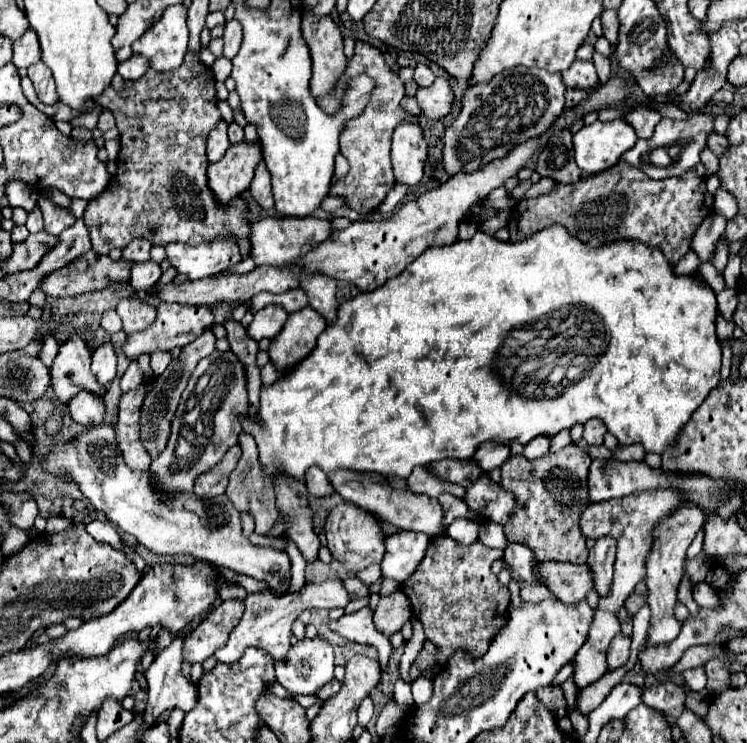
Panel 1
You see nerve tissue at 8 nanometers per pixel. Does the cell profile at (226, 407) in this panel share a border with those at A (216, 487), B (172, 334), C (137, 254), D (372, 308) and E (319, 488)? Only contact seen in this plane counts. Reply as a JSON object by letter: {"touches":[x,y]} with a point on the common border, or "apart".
{"A":{"touches":[211,467]},"B":"apart","C":"apart","D":{"touches":[241,422]},"E":"apart"}

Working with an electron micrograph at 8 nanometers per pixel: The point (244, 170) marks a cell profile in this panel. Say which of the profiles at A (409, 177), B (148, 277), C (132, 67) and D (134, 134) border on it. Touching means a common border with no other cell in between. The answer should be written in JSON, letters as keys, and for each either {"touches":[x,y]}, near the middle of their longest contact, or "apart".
{"A":"apart","B":"apart","C":"apart","D":{"touches":[212,191]}}

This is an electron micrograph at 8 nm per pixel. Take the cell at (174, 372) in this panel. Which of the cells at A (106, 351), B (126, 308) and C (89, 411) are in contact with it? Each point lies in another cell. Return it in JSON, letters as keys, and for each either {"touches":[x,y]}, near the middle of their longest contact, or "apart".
{"A":"apart","B":"apart","C":"apart"}

